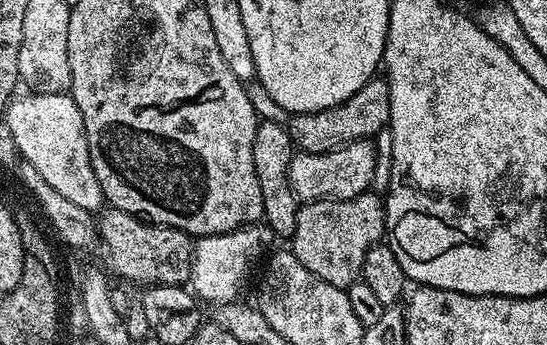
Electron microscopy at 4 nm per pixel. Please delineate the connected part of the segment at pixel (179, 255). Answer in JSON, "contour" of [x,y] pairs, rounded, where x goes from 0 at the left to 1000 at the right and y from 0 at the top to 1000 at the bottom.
{"contour":[[[207,606],[188,609],[183,629],[186,646],[183,635],[177,678],[183,684],[183,704],[194,713],[203,788],[208,783],[212,794],[225,797],[245,820],[260,820],[258,826],[333,826],[346,812],[356,696],[338,670],[300,658]]]}

